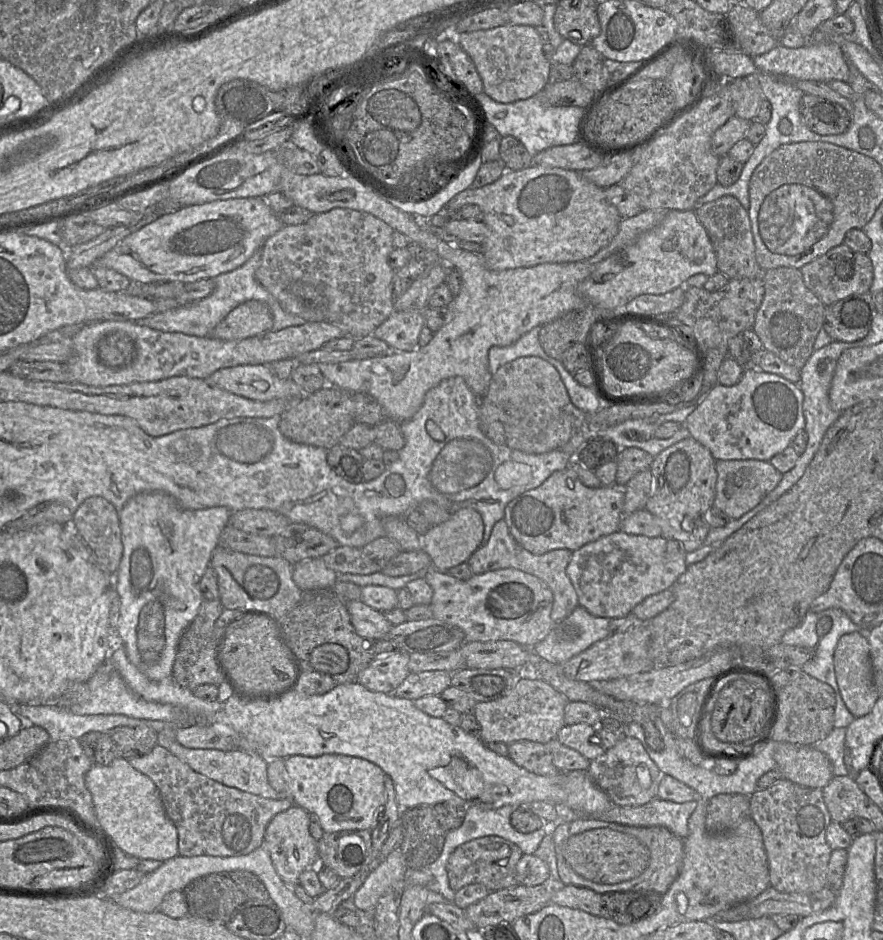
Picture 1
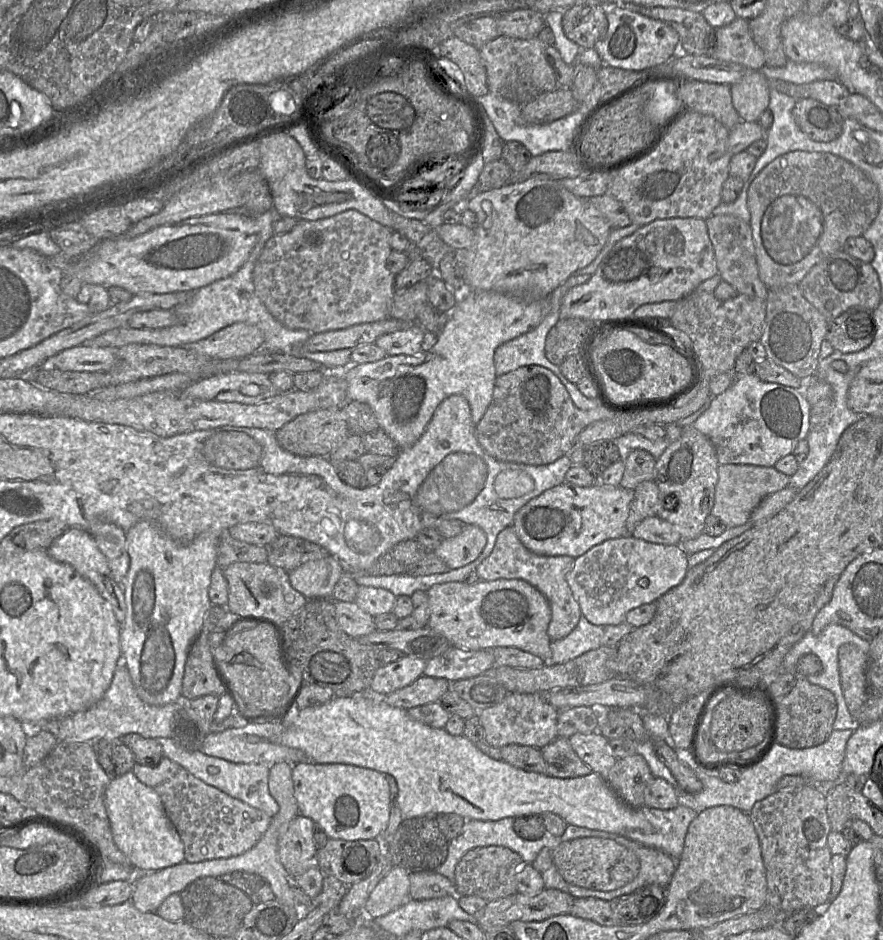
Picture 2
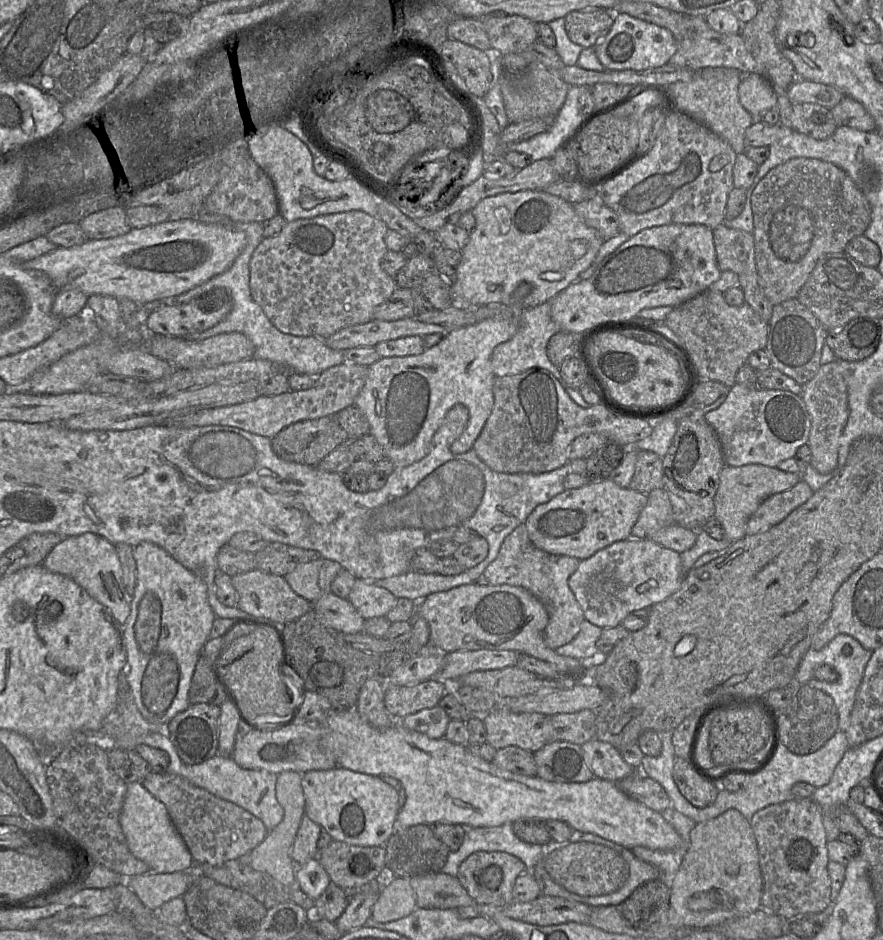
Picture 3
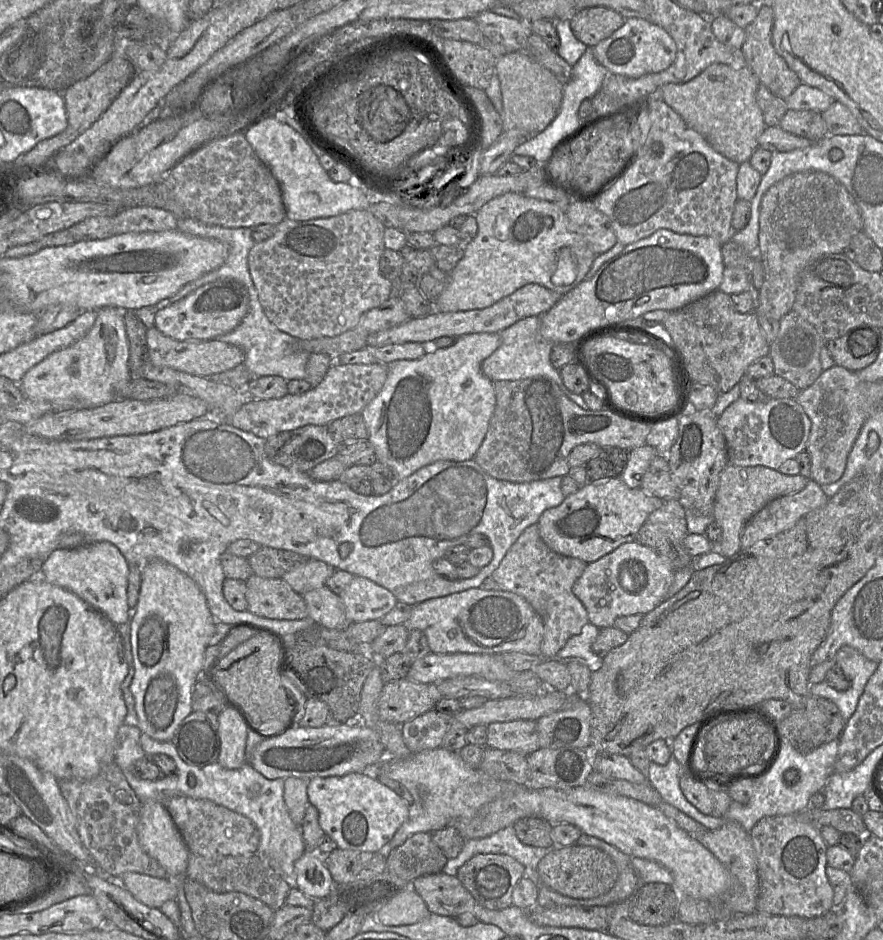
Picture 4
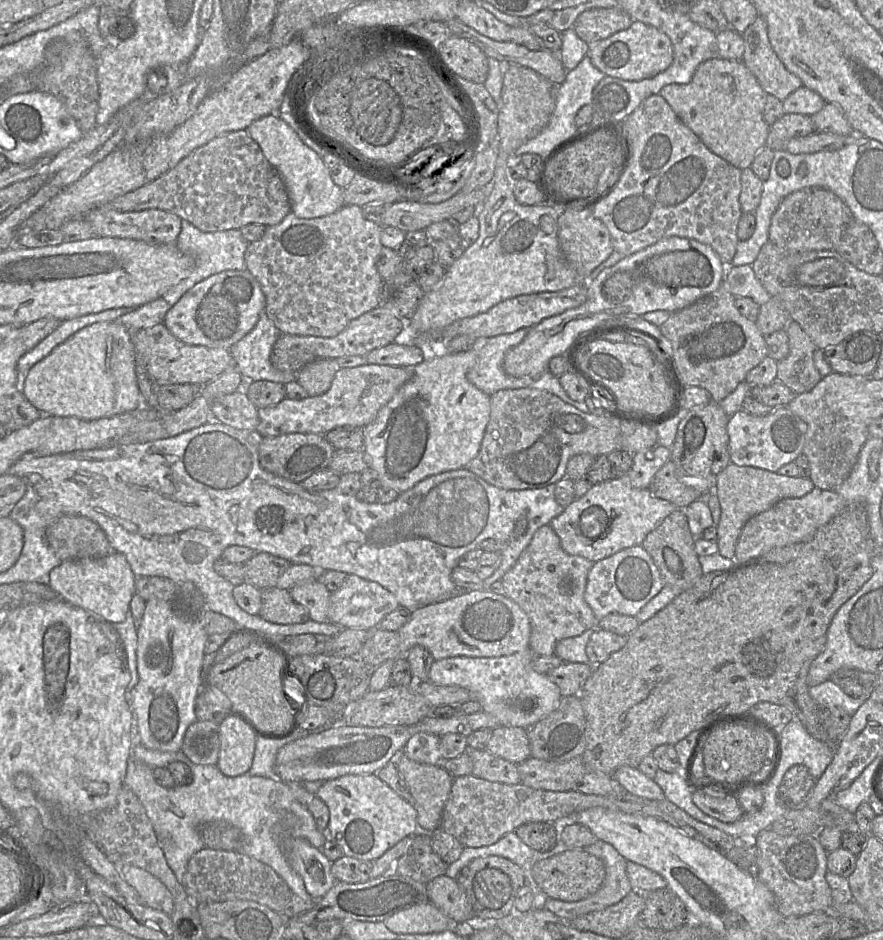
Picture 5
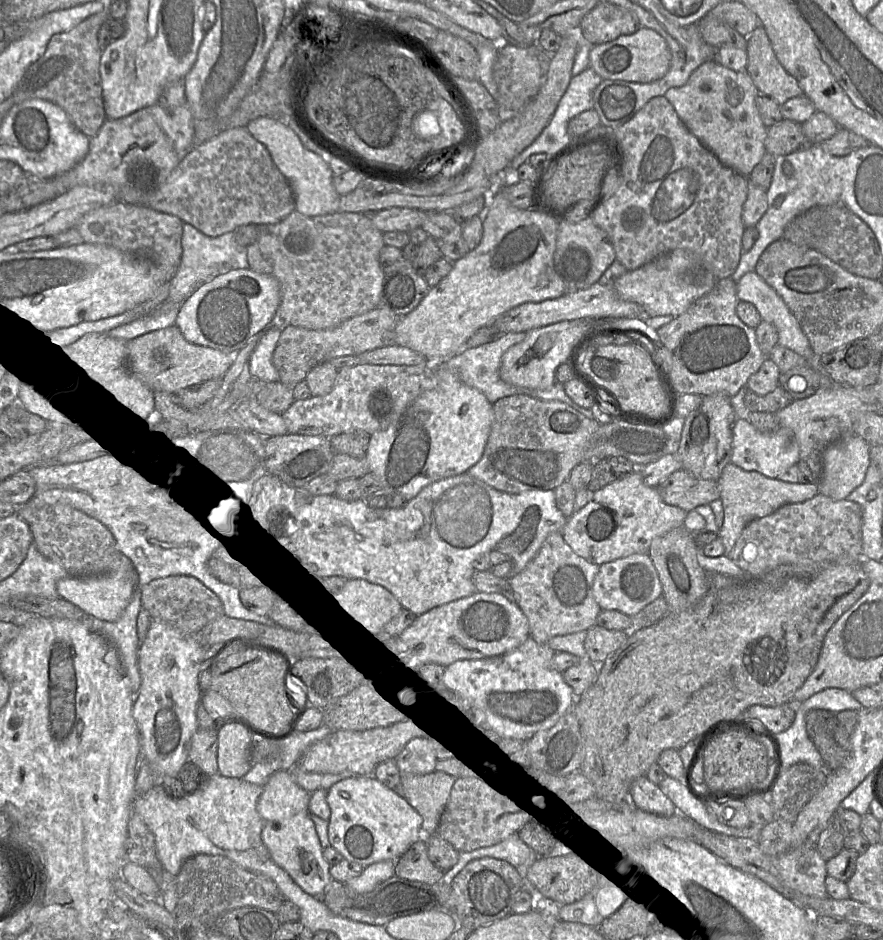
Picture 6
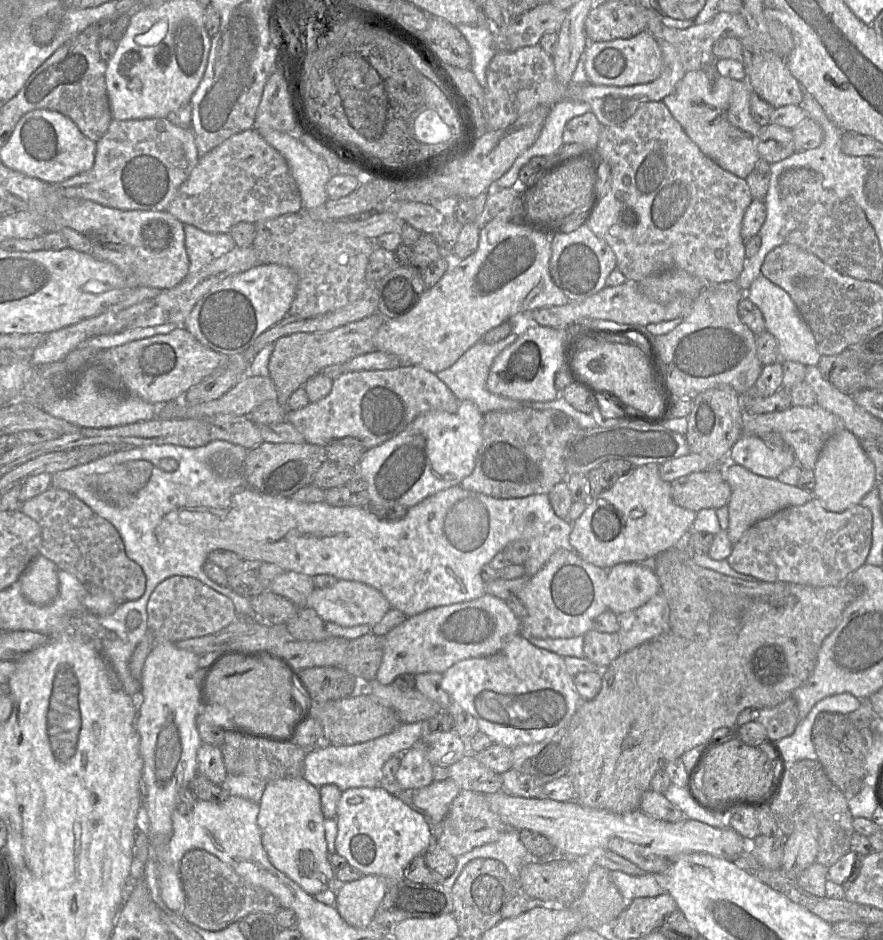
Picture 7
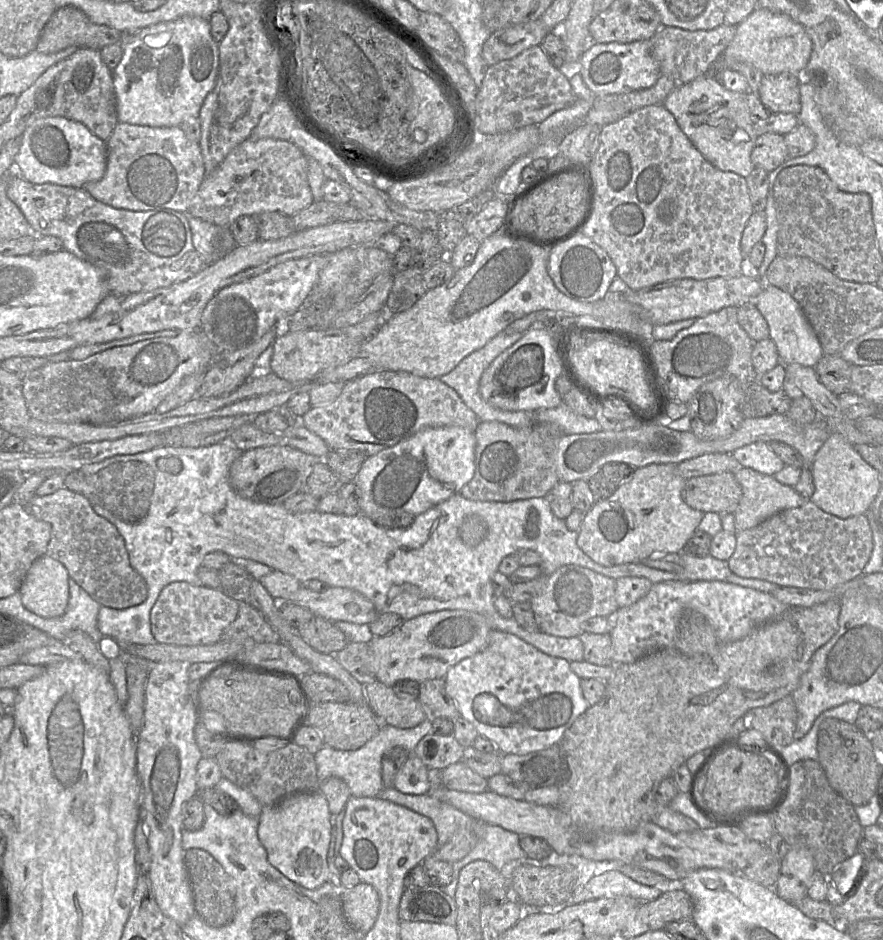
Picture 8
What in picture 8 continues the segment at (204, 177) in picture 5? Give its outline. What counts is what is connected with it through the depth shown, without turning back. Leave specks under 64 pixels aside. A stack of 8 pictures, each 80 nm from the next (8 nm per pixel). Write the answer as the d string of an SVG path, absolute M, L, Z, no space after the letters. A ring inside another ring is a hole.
M249 137L236 146L212 173L205 176L186 213L187 218L193 216L220 228L225 228L241 216L253 216L267 211L293 216L314 202L307 172L308 157L289 140L273 138L255 140Z

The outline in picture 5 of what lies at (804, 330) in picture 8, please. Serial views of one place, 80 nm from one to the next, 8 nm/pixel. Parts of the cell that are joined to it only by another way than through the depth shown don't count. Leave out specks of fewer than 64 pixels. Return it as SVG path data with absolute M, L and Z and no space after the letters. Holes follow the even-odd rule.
M729 265L725 269L724 286L735 297L749 297L759 306L772 297L755 276L751 265Z

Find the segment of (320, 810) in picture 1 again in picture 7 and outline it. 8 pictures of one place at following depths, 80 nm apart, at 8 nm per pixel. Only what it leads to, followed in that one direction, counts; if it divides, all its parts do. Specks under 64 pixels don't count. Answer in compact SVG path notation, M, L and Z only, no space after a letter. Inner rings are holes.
M380 785L342 791L337 804L336 819L336 853L364 875L385 877L387 889L405 879L406 866L414 857L425 854L432 845L432 831L424 814Z

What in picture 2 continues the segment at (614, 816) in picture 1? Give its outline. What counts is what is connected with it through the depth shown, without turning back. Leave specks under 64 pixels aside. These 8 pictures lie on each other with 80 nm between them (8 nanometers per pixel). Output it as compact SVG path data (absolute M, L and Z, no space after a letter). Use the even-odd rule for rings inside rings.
M680 805L667 810L647 807L638 809L645 814L653 827L653 832L628 832L625 835L646 847L660 850L678 861L683 852L688 827L697 812Z

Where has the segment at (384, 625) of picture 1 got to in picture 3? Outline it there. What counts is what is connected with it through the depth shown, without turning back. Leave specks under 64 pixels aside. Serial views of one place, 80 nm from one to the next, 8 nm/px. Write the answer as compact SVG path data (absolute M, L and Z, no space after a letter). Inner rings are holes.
M328 592L312 604L312 608L327 626L338 633L359 633L365 619L355 607L344 598Z

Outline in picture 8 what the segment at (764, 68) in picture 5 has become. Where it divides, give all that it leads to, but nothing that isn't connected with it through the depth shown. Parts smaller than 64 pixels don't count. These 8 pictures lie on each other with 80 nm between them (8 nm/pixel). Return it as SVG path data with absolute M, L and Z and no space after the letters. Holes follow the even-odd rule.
M791 73L763 75L758 96L770 113L791 113L798 116L801 111L800 79Z

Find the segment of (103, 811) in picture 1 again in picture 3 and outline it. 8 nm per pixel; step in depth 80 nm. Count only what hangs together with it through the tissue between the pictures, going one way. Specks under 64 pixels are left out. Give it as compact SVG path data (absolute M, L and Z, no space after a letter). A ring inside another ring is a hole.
M139 782L127 784L127 792L120 813L120 824L130 852L137 859L145 862L151 872L185 872L195 865L165 805L155 798L143 784Z

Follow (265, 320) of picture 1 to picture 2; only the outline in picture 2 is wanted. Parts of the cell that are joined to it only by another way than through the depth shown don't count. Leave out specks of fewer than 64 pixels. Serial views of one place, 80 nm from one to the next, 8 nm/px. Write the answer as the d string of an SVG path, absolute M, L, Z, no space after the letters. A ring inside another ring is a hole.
M236 322L197 342L183 345L214 359L243 358L262 350L264 336L251 324Z

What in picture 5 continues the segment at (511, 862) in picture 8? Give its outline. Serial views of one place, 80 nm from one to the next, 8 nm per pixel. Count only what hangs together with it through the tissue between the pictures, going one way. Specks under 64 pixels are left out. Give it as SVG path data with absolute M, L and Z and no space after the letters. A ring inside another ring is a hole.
M509 832L501 837L497 842L488 846L477 848L464 847L460 857L449 864L445 875L456 879L460 870L475 858L487 856L499 856L506 858L519 865L524 873L525 883L531 887L534 893L534 907L544 909L547 896L541 891L535 882L532 869L535 863L555 855L560 850L560 845L552 851L539 852L523 843L513 832Z

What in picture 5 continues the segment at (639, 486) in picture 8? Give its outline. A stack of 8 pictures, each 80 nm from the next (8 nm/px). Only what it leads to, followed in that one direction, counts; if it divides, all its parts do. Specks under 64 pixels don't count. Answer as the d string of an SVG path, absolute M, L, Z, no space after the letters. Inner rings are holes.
M623 476L592 485L584 496L576 498L561 514L552 519L549 526L559 537L565 552L595 563L625 548L641 546L647 534L677 509L675 504L655 497L648 489L633 487L629 477Z

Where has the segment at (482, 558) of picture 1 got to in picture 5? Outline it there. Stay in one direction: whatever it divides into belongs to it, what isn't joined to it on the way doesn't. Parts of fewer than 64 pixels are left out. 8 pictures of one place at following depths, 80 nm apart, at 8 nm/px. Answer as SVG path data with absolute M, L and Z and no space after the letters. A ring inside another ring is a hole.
M545 525L536 530L514 566L501 578L506 596L523 610L530 621L529 647L535 655L554 655L560 640L598 628L599 621L584 598L593 564L586 558L565 552L555 531Z

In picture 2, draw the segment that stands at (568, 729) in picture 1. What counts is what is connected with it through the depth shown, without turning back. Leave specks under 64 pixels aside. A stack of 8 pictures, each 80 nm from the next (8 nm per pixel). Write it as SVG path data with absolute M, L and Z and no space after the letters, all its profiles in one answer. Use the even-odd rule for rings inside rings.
M599 731L591 734L576 733L568 741L580 759L602 777L608 774L617 761L608 740Z

